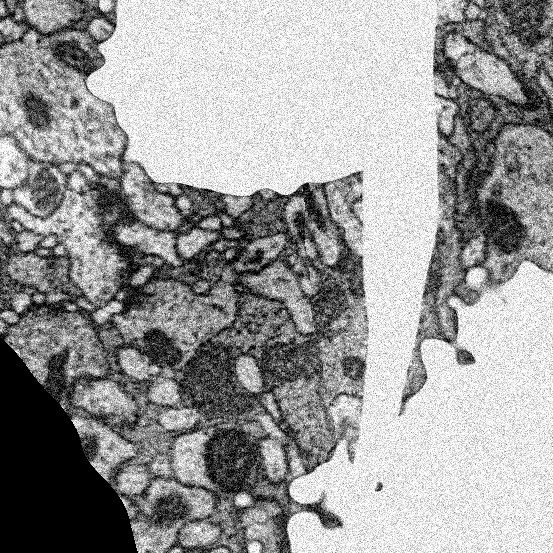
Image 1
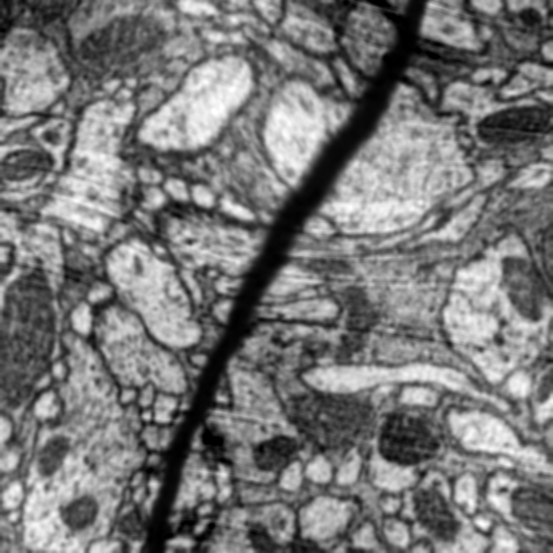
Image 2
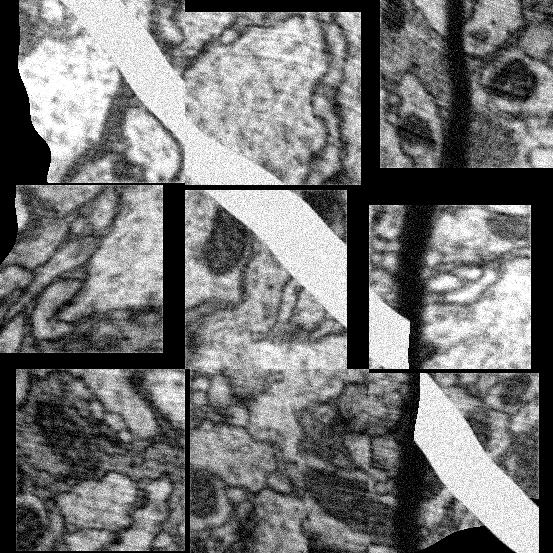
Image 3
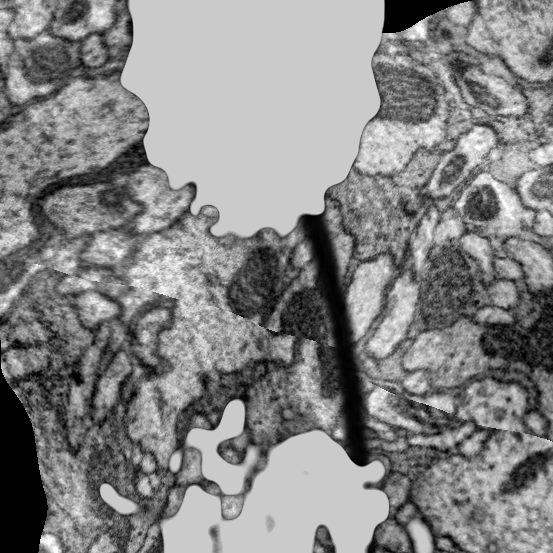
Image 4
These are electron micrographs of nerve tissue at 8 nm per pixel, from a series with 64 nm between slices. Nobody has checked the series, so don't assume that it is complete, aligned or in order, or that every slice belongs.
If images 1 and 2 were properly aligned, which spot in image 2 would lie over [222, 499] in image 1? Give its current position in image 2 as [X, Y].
[442, 458]

